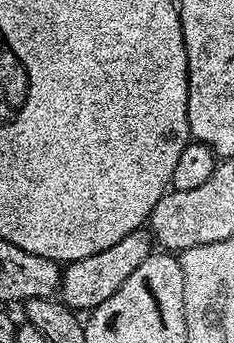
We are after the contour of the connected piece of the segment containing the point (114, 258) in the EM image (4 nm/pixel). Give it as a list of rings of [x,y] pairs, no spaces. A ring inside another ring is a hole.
[[[141,226],[128,233],[128,237],[116,241],[116,245],[100,249],[100,253],[92,253],[92,257],[65,264],[60,288],[62,302],[79,313],[89,313],[95,307],[104,305],[104,301],[108,301],[108,297],[112,297],[112,293],[116,293],[116,289],[120,289],[120,285],[124,285],[124,281],[128,281],[128,277],[132,277],[132,273],[136,273],[136,269],[140,269],[140,265],[144,265],[146,258],[155,254],[155,251],[156,240],[153,234]]]

